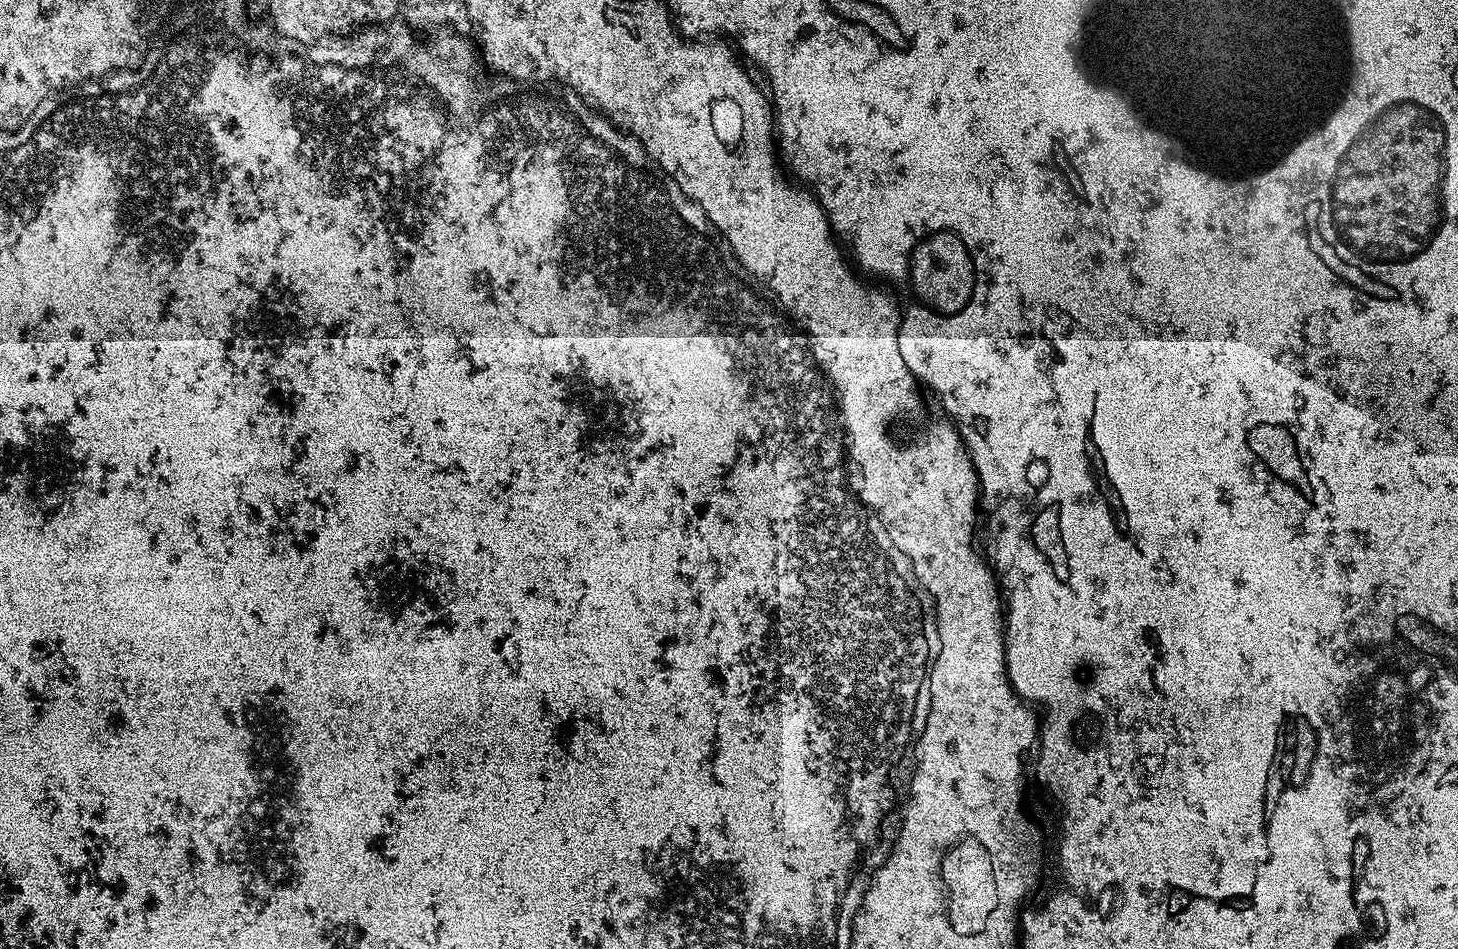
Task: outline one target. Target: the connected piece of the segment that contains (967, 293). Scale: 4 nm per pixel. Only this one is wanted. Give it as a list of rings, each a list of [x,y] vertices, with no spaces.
[[[936,232],[921,240],[910,257],[909,282],[920,302],[933,312],[952,316],[972,300],[976,271],[968,248],[952,232]]]

